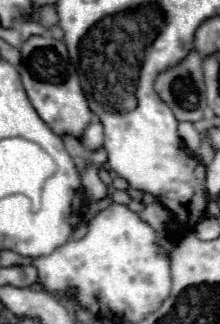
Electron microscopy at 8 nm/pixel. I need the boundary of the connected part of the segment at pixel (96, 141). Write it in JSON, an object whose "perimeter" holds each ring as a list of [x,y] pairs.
{"perimeter":[[[94,119],[94,121],[84,129],[84,133],[80,135],[80,143],[82,143],[84,149],[88,149],[88,151],[96,151],[96,149],[102,147],[104,135],[102,135],[102,125],[100,125],[98,119]]]}

